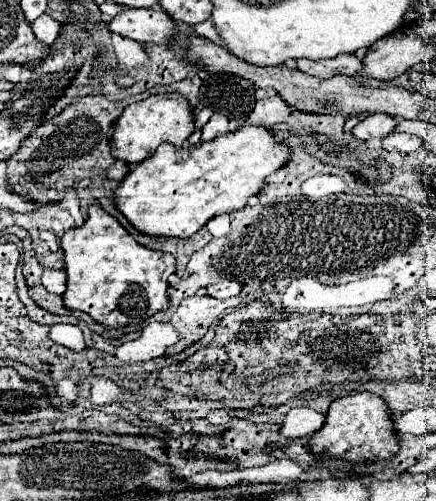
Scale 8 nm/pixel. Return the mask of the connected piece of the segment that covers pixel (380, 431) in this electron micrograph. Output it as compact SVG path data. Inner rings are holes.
M361 391L355 395L335 399L327 411L325 425L311 437L309 445L315 455L343 457L353 463L389 459L401 447L387 403L371 391Z

